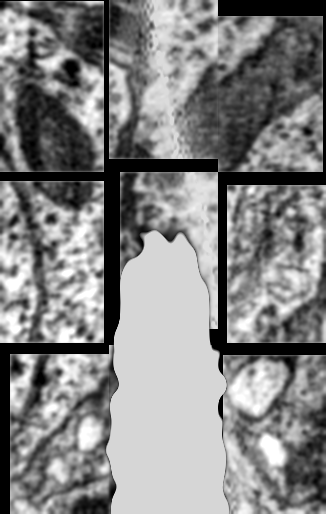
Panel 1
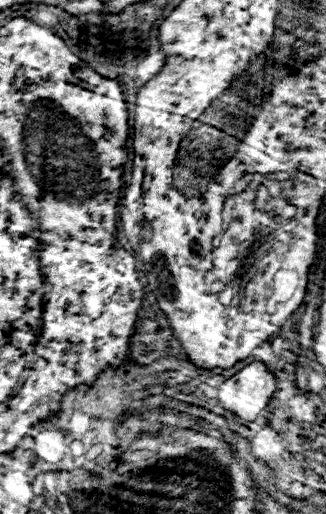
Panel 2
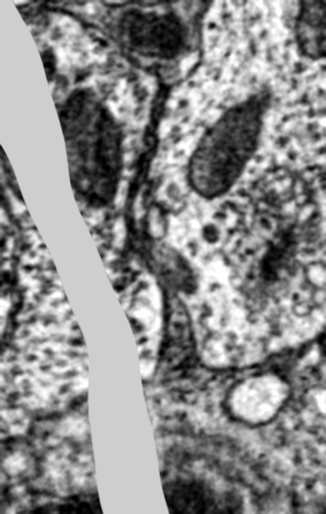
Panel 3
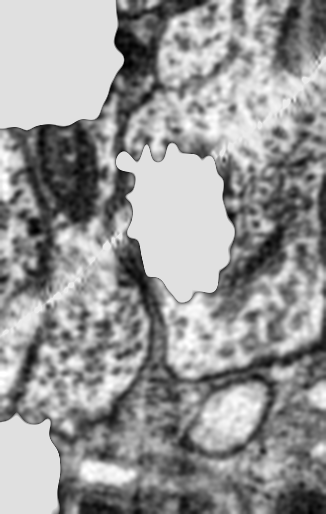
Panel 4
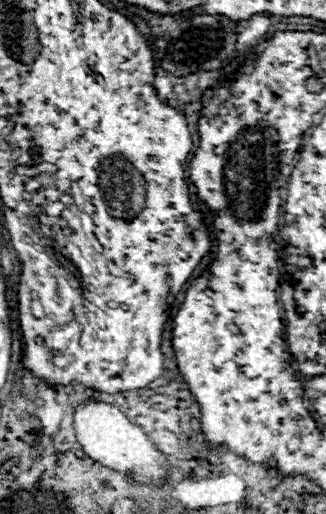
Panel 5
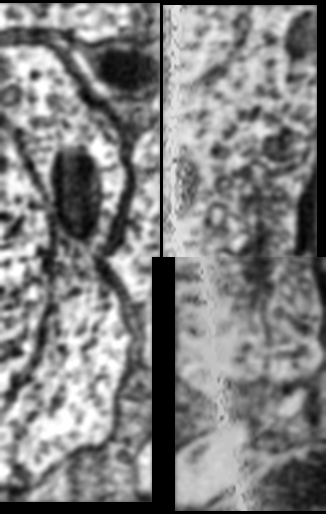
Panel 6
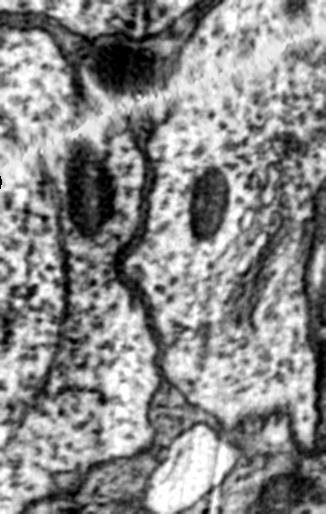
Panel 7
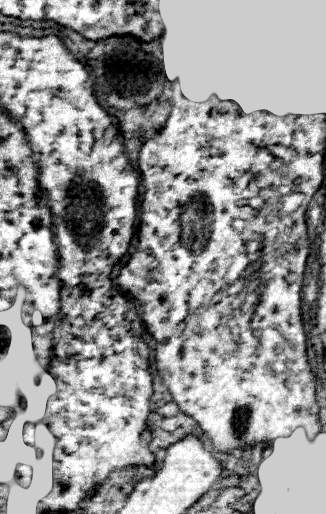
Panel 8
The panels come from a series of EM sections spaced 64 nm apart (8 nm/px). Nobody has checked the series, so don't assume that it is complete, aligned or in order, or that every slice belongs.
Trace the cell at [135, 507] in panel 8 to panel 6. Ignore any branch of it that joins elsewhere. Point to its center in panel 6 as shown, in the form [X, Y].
[212, 467]

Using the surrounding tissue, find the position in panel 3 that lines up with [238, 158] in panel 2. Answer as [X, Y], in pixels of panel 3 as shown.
[259, 155]

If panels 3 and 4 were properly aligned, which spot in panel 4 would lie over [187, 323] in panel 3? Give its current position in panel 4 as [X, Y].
[164, 330]

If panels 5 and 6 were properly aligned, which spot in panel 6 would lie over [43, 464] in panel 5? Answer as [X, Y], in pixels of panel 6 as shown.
[297, 444]

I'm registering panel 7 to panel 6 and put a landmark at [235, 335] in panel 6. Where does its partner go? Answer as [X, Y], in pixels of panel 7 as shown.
[224, 352]

